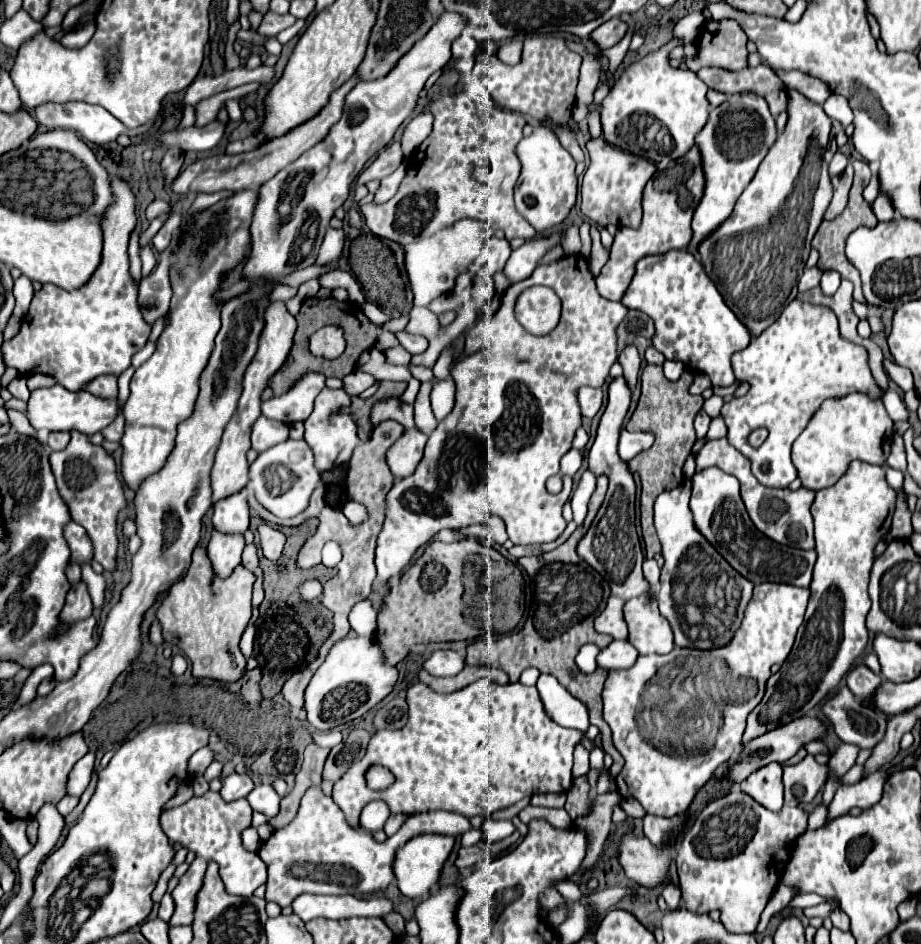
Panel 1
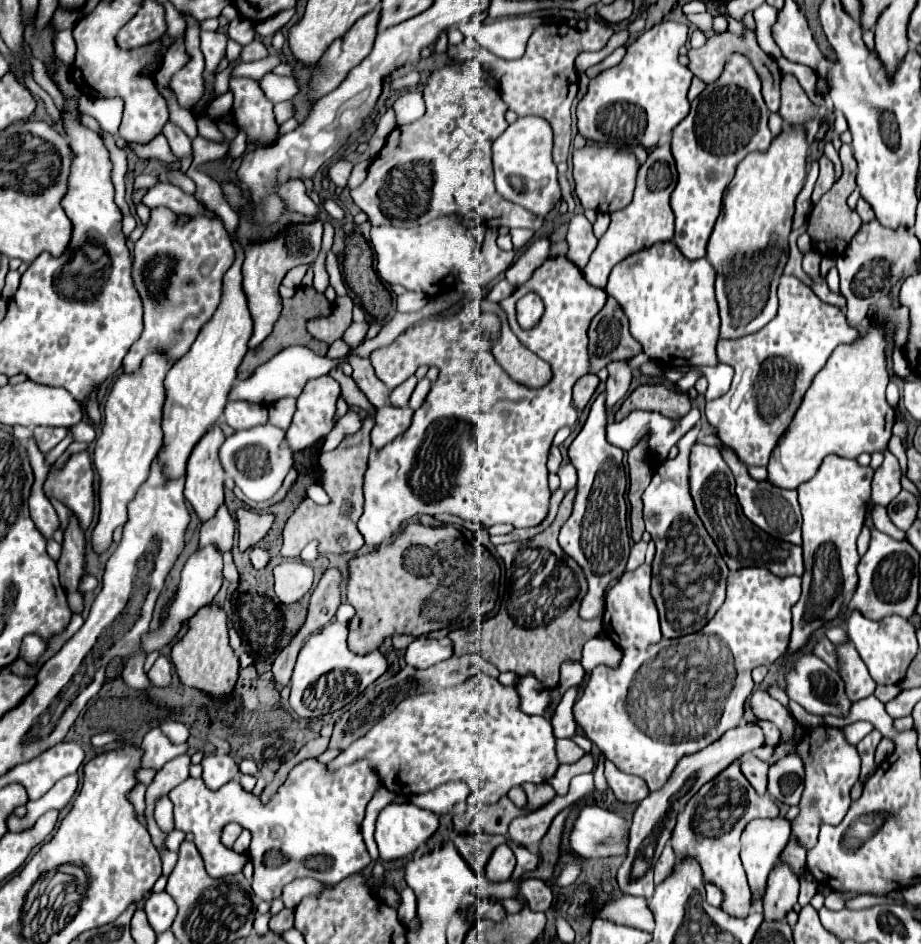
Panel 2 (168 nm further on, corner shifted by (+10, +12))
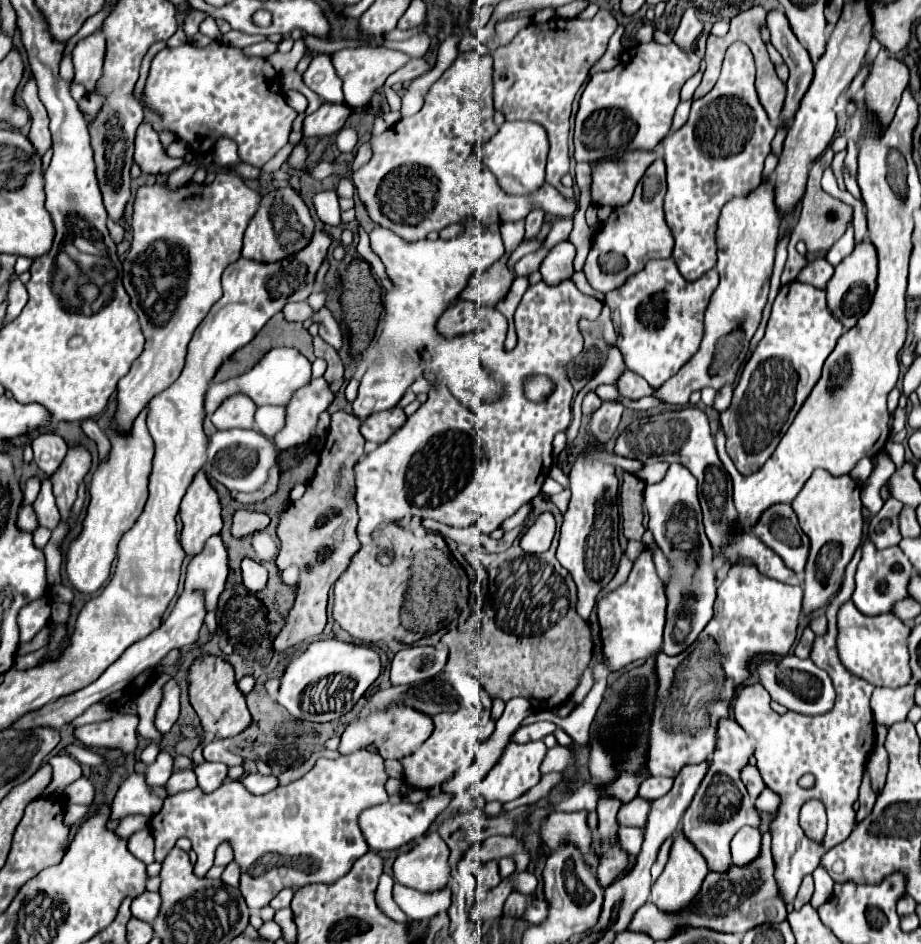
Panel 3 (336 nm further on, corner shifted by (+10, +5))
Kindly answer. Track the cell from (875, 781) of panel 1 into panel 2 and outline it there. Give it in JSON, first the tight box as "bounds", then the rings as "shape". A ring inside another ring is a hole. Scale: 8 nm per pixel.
{"bounds":[780,840,806,876],"shape":[[[790,840],[780,854],[780,862],[790,864],[790,868],[794,868],[794,874],[802,876],[804,866],[806,866],[806,848],[798,846],[796,840]]]}

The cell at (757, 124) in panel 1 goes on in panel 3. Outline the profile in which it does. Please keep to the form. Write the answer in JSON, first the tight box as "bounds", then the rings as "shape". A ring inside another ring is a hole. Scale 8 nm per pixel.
{"bounds":[664,43,776,281],"shape":[[[732,43],[726,51],[722,73],[714,89],[702,99],[692,101],[692,111],[688,123],[670,133],[664,139],[664,163],[668,175],[668,191],[664,199],[666,223],[672,229],[676,239],[672,259],[678,265],[678,271],[686,281],[700,279],[702,273],[710,271],[716,265],[716,223],[720,209],[732,197],[746,197],[748,191],[756,189],[762,183],[764,159],[770,153],[770,141],[776,135],[776,127],[770,125],[764,107],[758,101],[754,89],[754,57],[746,43]]]}

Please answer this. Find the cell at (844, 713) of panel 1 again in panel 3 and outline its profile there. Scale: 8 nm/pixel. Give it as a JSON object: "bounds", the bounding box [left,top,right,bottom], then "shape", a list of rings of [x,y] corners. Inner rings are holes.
{"bounds":[752,653,834,715],"shape":[[[788,653],[784,657],[766,657],[756,659],[752,663],[754,673],[758,675],[758,683],[770,693],[774,701],[784,705],[790,711],[802,713],[802,715],[822,715],[834,707],[834,687],[826,671],[816,667],[810,659],[798,659],[796,655]]]}

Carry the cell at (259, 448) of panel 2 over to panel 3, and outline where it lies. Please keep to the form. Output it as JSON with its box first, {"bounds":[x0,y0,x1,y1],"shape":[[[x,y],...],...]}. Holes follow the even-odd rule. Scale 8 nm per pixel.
{"bounds":[208,429,278,491],"shape":[[[228,429],[216,431],[208,437],[208,463],[210,463],[210,477],[218,483],[228,487],[230,491],[256,491],[268,475],[268,469],[278,463],[278,449],[270,443],[262,433],[250,429]]]}

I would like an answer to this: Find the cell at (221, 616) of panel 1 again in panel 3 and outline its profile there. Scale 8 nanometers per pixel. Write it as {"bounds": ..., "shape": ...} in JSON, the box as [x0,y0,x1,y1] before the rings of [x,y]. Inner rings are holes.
{"bounds":[190,655,252,768],"shape":[[[210,655],[210,657],[202,657],[202,659],[194,661],[194,665],[190,669],[190,703],[200,717],[200,725],[202,725],[202,733],[204,733],[204,739],[198,743],[198,747],[192,753],[193,768],[198,763],[205,761],[202,757],[204,743],[208,743],[212,739],[226,739],[226,737],[240,735],[242,731],[246,731],[252,725],[252,715],[246,707],[246,699],[240,693],[240,689],[236,687],[234,669],[230,663],[226,663],[220,657]]]}

